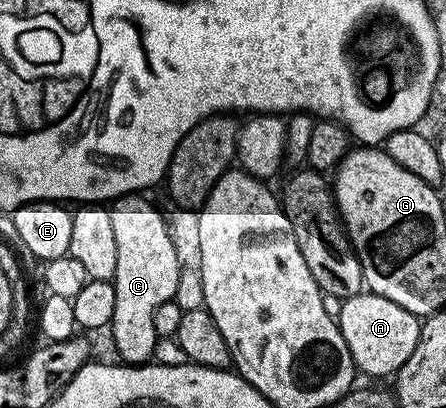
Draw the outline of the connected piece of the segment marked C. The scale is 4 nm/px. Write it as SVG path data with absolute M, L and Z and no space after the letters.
M126 195L120 199L112 202L109 214L111 215L111 223L115 230L115 247L119 254L119 260L115 262L115 275L113 276L112 282L115 287L115 315L113 316L113 324L111 326L111 332L113 332L113 345L117 348L117 353L122 362L126 365L143 365L150 360L149 357L153 353L153 348L157 345L157 308L160 305L165 305L174 300L176 295L176 288L179 287L180 271L182 269L179 261L179 256L176 255L175 243L172 242L171 227L165 222L165 217L152 205L149 201L144 201L144 196L141 195Z

